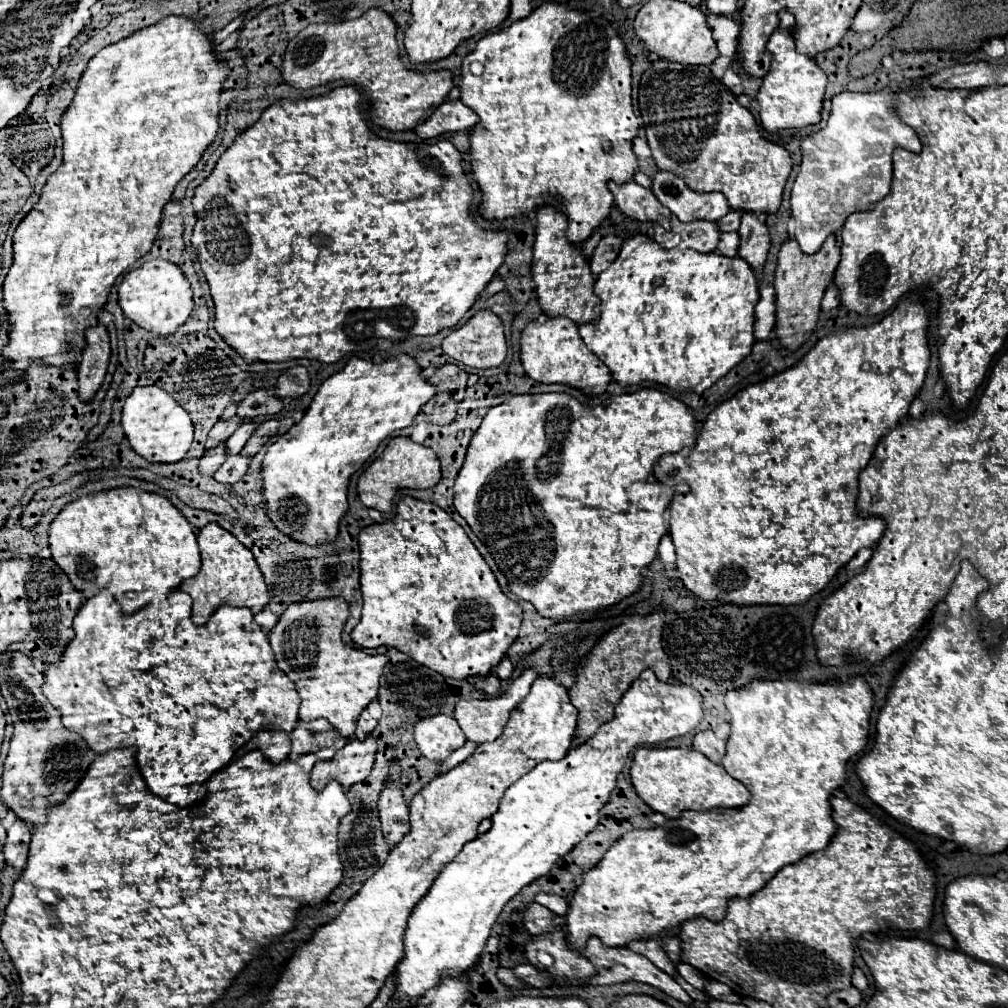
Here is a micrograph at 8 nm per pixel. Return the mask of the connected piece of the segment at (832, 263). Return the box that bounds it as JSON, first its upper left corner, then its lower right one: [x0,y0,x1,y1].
[775,235,839,337]

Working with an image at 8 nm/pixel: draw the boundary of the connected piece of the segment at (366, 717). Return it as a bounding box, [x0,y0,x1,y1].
[355,711,377,739]

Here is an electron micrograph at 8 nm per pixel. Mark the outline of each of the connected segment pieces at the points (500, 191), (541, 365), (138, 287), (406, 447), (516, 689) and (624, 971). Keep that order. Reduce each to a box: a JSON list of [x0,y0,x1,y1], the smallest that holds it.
[[459,1,639,243],[521,317,611,395],[119,259,193,335],[357,437,441,513],[455,667,537,743],[583,937,693,1005]]

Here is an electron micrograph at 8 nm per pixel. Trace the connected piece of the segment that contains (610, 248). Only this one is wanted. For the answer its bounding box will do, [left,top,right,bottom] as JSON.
[591,235,621,275]

